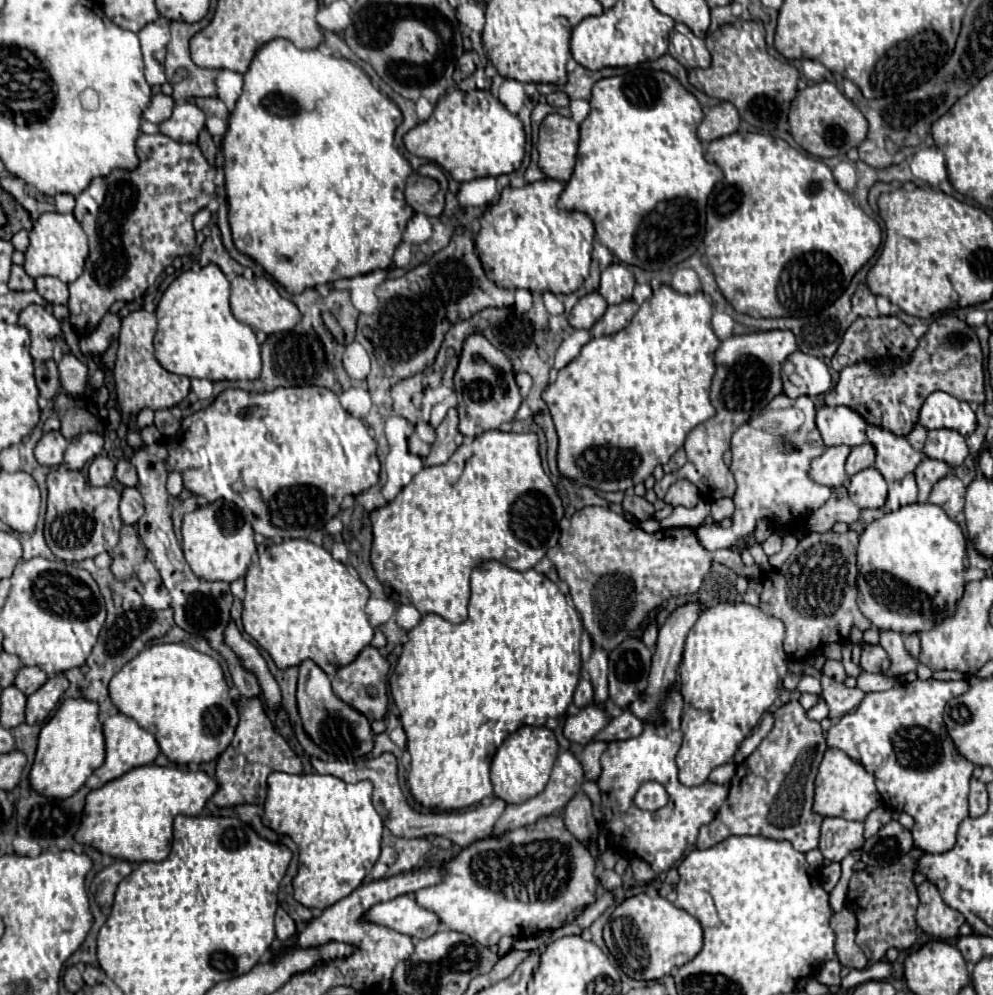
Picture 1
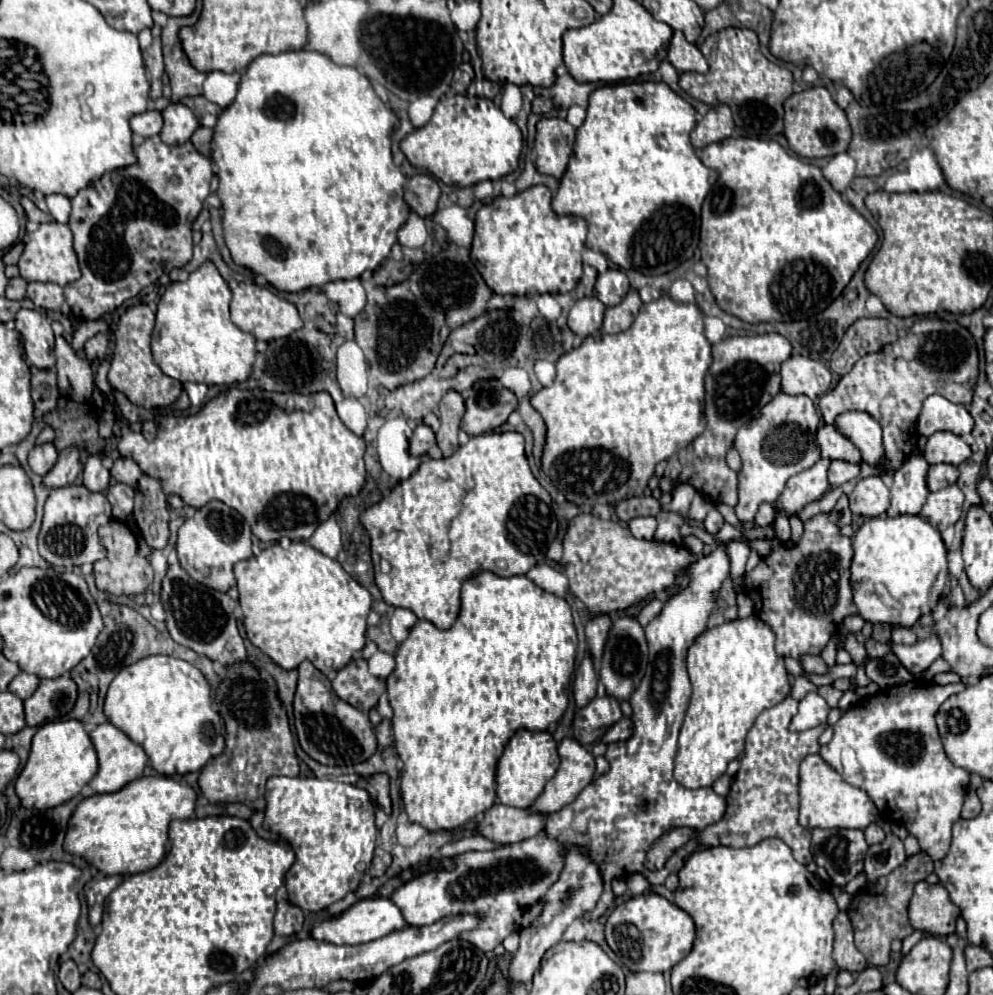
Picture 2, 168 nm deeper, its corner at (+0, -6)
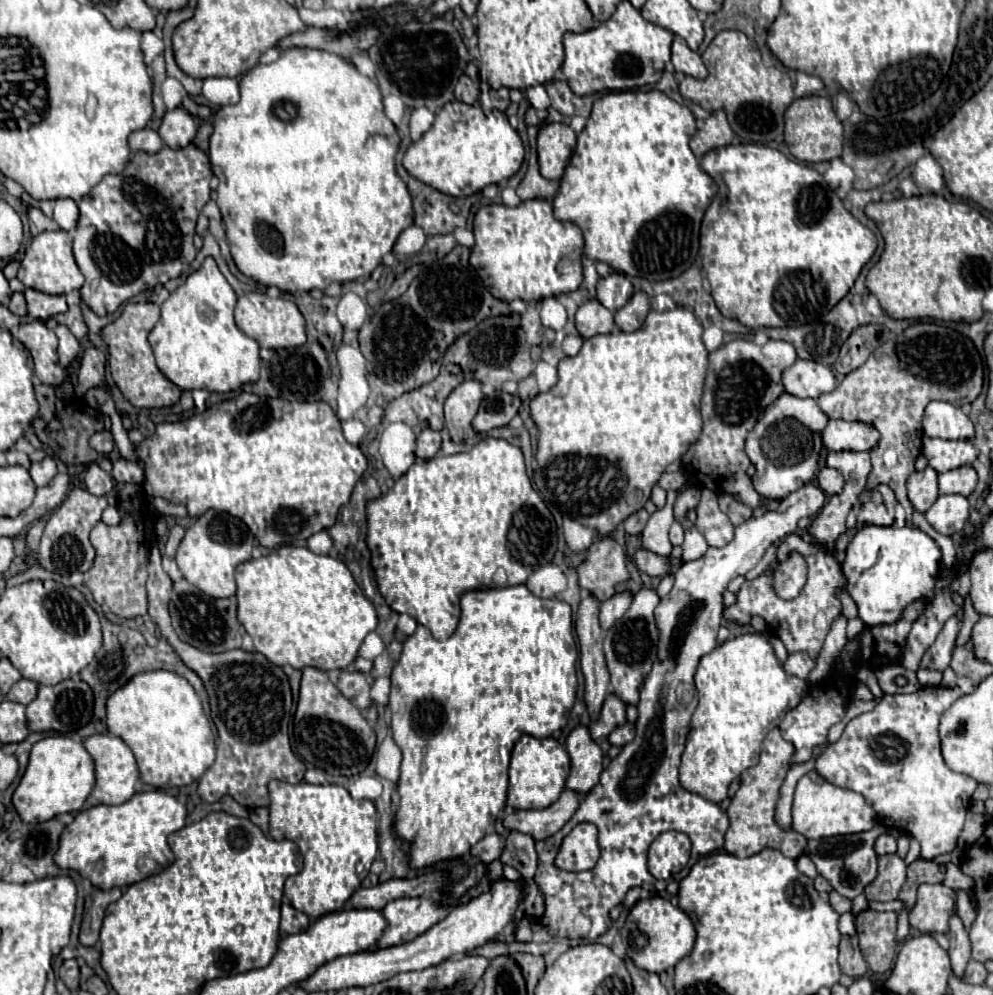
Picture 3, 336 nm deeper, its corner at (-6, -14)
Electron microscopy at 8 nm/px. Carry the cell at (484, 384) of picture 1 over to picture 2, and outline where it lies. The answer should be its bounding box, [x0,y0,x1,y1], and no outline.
[461,379,517,435]

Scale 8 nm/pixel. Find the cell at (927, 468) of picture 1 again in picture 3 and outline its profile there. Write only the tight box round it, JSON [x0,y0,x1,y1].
[939,465,977,497]

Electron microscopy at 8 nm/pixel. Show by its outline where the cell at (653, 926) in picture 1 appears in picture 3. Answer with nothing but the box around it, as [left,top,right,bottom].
[621,897,695,973]

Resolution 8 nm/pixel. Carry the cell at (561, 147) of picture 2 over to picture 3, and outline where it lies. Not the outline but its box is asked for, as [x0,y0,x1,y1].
[537,123,575,181]

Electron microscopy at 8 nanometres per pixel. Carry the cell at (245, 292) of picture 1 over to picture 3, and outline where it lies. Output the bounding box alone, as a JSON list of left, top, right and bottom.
[235,293,305,349]

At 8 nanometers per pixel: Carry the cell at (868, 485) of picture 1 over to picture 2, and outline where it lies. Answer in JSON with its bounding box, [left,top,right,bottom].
[849,475,889,517]

